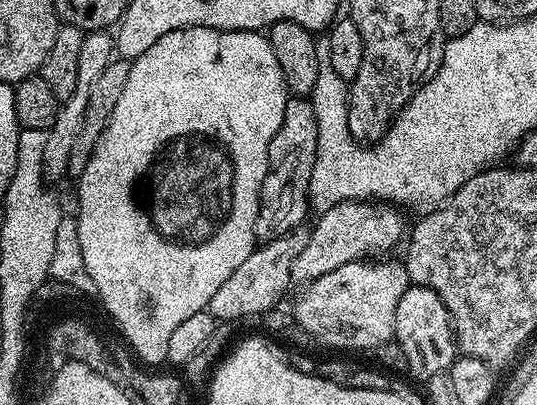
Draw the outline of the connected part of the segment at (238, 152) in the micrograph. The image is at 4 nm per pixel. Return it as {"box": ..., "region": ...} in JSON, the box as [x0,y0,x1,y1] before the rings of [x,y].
{"box":[75,27,290,367],"region":[[[210,27],[170,31],[170,35],[162,35],[154,47],[142,51],[142,55],[134,58],[131,64],[126,87],[114,106],[108,126],[102,131],[86,167],[78,175],[80,186],[76,189],[76,197],[80,200],[80,213],[75,214],[75,219],[82,260],[86,262],[86,271],[90,271],[90,279],[94,279],[94,287],[100,297],[99,304],[108,309],[109,318],[121,329],[127,348],[132,348],[145,361],[141,361],[145,366],[160,367],[167,362],[170,339],[176,328],[185,319],[190,319],[190,315],[205,312],[210,299],[214,299],[218,292],[218,287],[222,287],[222,283],[226,283],[231,273],[256,249],[256,220],[262,183],[268,170],[270,139],[274,139],[274,135],[278,135],[278,127],[282,127],[282,115],[286,115],[290,94],[284,82],[282,67],[278,67],[278,55],[274,55],[267,36],[260,31]]]}

